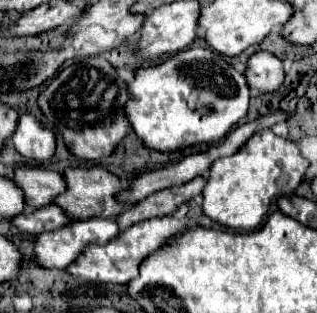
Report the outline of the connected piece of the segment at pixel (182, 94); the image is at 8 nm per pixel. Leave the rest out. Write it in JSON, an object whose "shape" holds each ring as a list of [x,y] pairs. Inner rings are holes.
{"shape":[[[205,47],[179,51],[175,55],[169,55],[157,65],[141,67],[135,73],[133,83],[129,85],[129,91],[133,99],[125,107],[127,119],[133,131],[137,133],[137,137],[155,151],[175,151],[197,143],[211,143],[225,137],[247,115],[249,97],[251,97],[245,75],[237,73],[233,65],[225,61],[225,57]]]}

